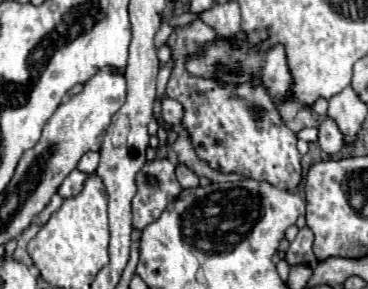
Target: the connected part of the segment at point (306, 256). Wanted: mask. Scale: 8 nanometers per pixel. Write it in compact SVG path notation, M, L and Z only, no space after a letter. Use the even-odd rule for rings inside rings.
M302 228L296 236L294 242L290 242L290 248L284 256L284 260L288 262L288 266L310 266L316 268L316 256L312 252L312 242L314 242L314 234L310 232L310 228Z

